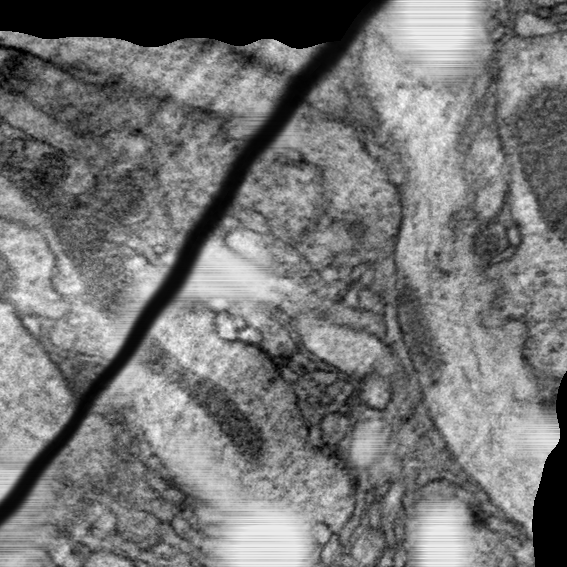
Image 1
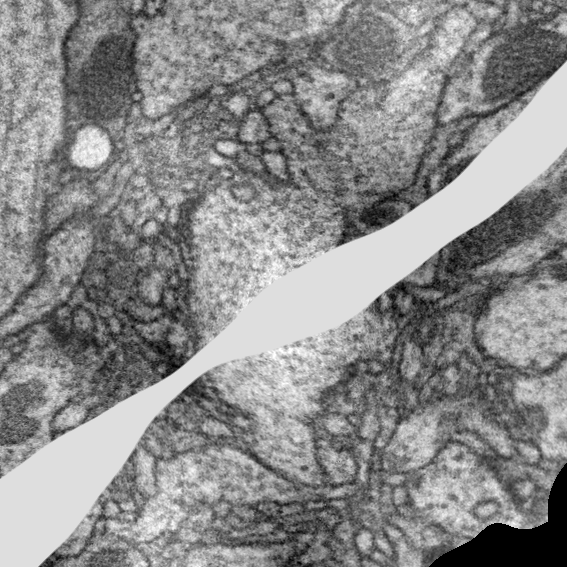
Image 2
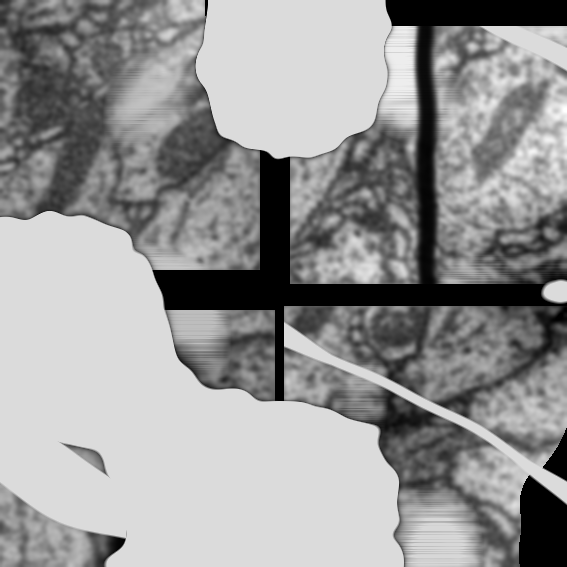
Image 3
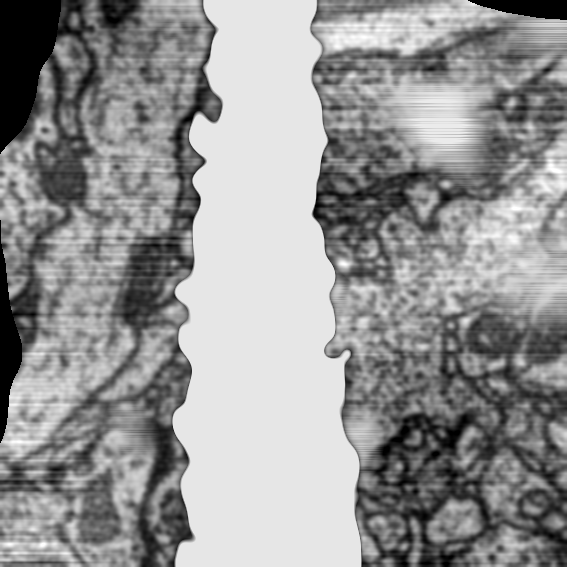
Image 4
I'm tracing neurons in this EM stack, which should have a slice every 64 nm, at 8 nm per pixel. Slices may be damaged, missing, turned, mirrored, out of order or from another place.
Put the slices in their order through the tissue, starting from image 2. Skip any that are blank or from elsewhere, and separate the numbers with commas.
2, 4, 3, 1

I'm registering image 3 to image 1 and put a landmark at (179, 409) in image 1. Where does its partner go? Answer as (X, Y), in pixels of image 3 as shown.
(553, 122)

